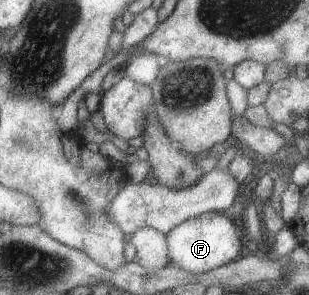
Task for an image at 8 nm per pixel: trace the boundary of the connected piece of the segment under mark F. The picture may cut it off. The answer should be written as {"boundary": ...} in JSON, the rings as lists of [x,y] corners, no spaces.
{"boundary":[[[209,211],[187,219],[166,234],[171,264],[199,279],[207,271],[230,263],[245,253],[241,248],[241,231],[241,228],[237,229],[237,222],[223,211]]]}

